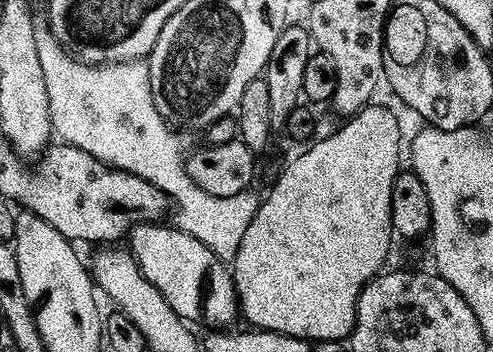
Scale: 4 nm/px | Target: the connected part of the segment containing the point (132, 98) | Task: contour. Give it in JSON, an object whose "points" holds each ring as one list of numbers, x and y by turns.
{"points":[[37,27,34,37,46,80,52,132,61,136,58,138,64,144,79,147,104,165,149,181,165,194,172,208,177,208,176,228,202,241,221,261,232,262,262,198,253,191,226,197,207,195,187,175,181,145,173,134,176,132,162,119,153,102,148,64,139,60,89,65,67,53,47,27]]}

